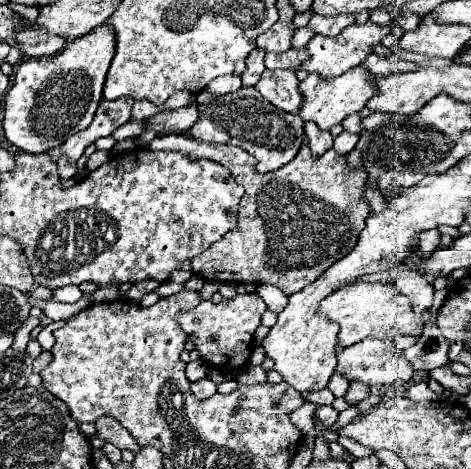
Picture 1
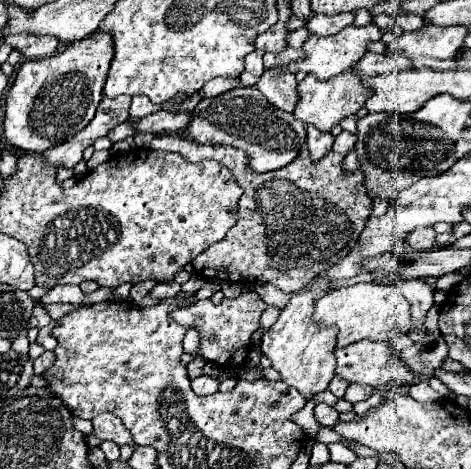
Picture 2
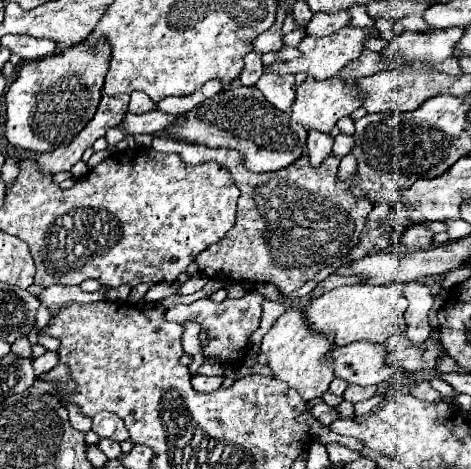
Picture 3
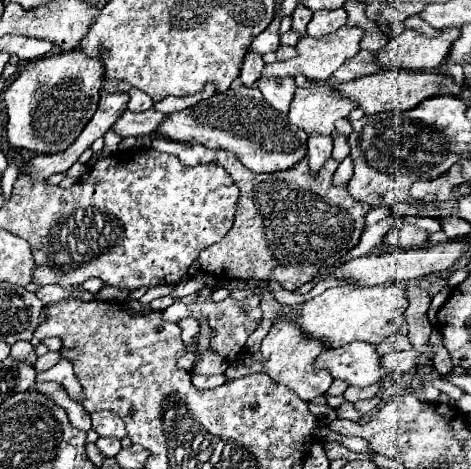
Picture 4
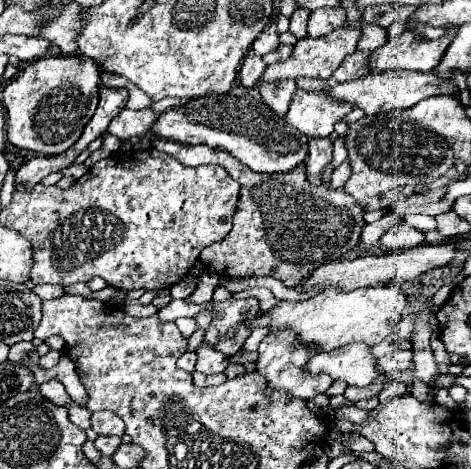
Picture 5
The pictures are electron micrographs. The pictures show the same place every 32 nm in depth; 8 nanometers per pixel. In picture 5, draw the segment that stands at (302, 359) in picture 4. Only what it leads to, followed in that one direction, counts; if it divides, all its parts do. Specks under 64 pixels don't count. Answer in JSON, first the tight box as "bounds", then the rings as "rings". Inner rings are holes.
{"bounds":[256,330,332,398],"rings":[[[280,330],[280,332],[270,332],[258,346],[258,360],[256,360],[256,372],[262,374],[266,378],[266,392],[268,396],[272,396],[272,392],[276,390],[286,390],[290,396],[308,396],[314,398],[318,394],[324,394],[326,388],[332,384],[332,380],[328,376],[304,376],[302,374],[302,366],[308,362],[310,356],[314,356],[316,352],[312,352],[312,348],[296,348],[290,350],[290,344],[294,342],[294,334],[288,330]]]}

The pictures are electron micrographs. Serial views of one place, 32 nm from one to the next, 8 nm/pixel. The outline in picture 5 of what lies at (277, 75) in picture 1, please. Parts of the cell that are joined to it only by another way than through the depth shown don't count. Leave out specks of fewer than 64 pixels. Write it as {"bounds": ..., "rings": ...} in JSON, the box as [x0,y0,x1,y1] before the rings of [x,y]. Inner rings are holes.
{"bounds":[260,80,296,116],"rings":[[[292,80],[282,82],[282,84],[262,84],[260,94],[262,100],[272,108],[278,116],[284,116],[288,112],[288,106],[292,102],[292,96],[296,92],[296,84]]]}

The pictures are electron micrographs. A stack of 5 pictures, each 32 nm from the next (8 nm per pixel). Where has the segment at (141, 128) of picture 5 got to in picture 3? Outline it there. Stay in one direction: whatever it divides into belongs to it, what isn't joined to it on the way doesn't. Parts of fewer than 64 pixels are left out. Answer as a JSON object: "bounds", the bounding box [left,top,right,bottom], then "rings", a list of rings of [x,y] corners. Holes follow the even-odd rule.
{"bounds":[118,110,174,136],"rings":[[[150,110],[144,114],[128,112],[118,126],[124,128],[124,132],[128,136],[138,136],[138,134],[156,134],[156,132],[164,130],[168,124],[172,124],[172,120],[174,120],[174,116],[164,114],[160,110]]]}

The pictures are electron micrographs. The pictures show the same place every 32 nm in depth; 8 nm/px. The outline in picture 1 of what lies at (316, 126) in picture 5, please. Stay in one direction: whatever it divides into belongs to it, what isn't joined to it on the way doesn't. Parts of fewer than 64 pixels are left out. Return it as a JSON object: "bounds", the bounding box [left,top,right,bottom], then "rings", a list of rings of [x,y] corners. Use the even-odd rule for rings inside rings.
{"bounds":[296,66,376,130],"rings":[[[356,66],[344,72],[338,78],[322,80],[318,74],[308,74],[306,80],[300,82],[300,92],[304,96],[304,104],[300,112],[296,112],[304,122],[314,122],[320,130],[330,130],[334,124],[340,124],[346,116],[360,112],[366,102],[376,94],[376,86],[372,84],[374,76],[370,76],[364,68]]]}

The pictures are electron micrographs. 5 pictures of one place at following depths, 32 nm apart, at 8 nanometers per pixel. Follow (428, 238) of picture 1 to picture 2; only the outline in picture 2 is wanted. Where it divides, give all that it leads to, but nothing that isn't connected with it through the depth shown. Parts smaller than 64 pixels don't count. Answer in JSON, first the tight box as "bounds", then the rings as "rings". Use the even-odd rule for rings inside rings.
{"bounds":[406,228,436,252],"rings":[[[416,228],[416,232],[408,234],[406,240],[408,248],[412,252],[422,252],[422,250],[430,250],[436,244],[436,232],[432,228]]]}

